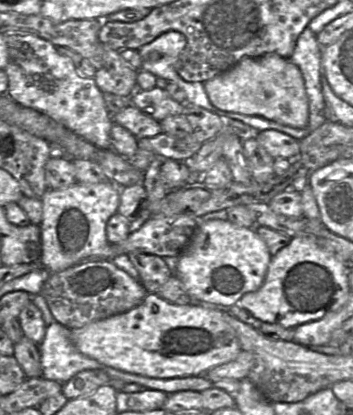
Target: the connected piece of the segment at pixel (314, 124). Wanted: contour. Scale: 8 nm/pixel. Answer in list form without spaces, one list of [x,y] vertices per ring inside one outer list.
[[[306,27],[298,37],[294,52],[289,58],[289,60],[300,69],[304,79],[306,95],[309,102],[309,120],[305,127],[294,128],[291,126],[282,125],[280,123],[266,119],[261,116],[244,115],[244,114],[235,113],[235,112],[226,112],[227,113],[226,118],[241,121],[244,124],[249,125],[250,127],[252,127],[257,131],[276,130],[278,132],[292,136],[297,140],[301,140],[307,135],[309,135],[313,130],[315,130],[320,125],[322,125],[325,121],[327,121],[326,117],[324,116],[324,109],[325,109],[326,103],[321,90],[321,70],[322,70],[322,49],[323,48],[324,47],[322,47],[318,43],[316,34],[312,32],[308,27]]]

